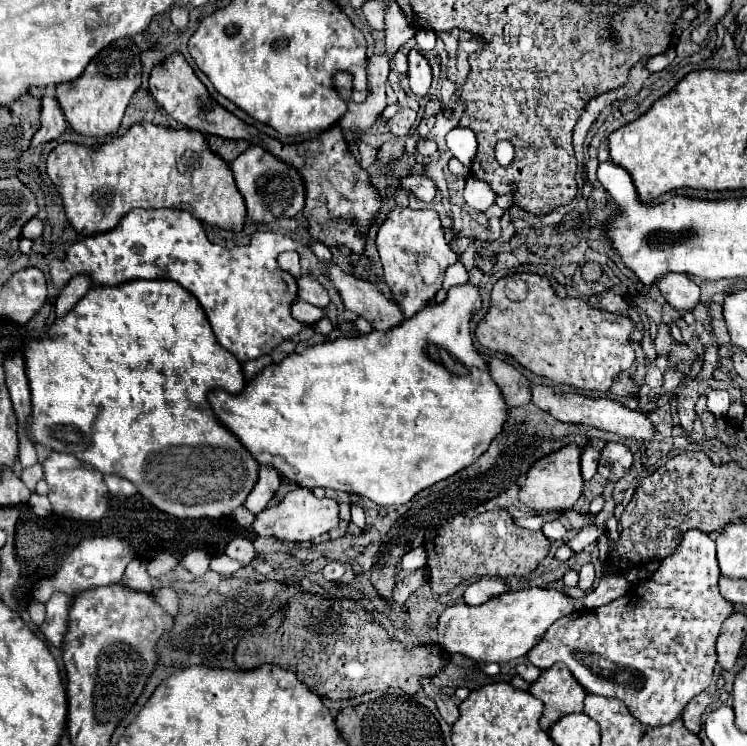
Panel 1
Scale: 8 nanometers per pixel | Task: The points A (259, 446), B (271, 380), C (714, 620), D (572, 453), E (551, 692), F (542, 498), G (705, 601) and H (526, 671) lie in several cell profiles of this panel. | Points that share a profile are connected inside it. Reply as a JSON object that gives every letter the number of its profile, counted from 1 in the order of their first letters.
{"A":1,"B":1,"C":2,"D":3,"E":4,"F":3,"G":2,"H":5}

